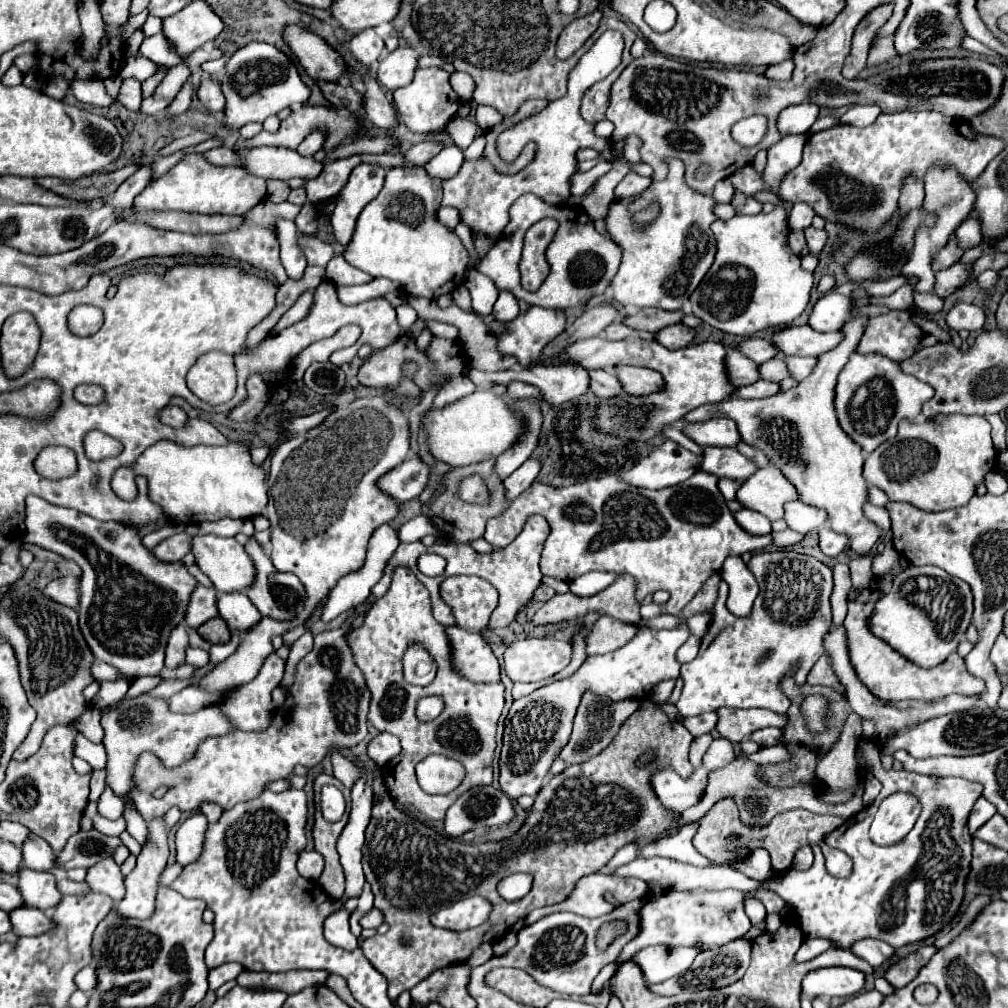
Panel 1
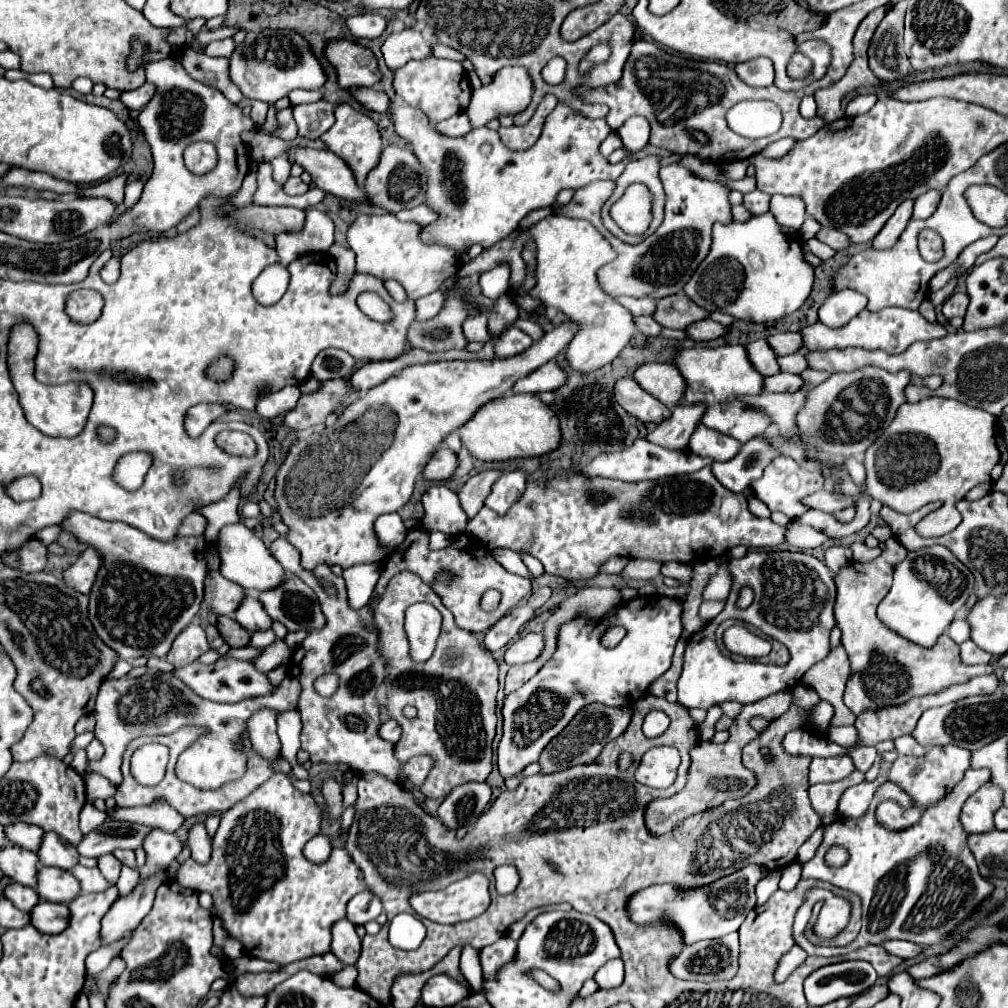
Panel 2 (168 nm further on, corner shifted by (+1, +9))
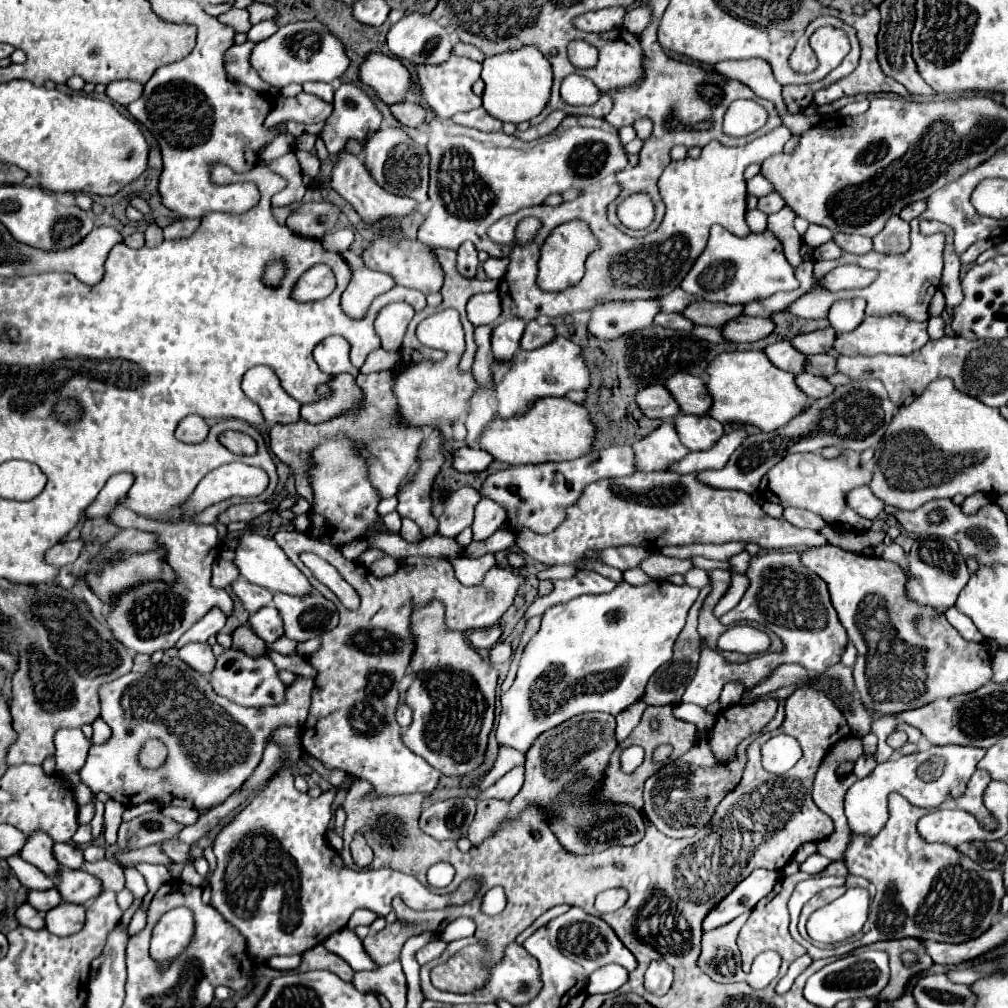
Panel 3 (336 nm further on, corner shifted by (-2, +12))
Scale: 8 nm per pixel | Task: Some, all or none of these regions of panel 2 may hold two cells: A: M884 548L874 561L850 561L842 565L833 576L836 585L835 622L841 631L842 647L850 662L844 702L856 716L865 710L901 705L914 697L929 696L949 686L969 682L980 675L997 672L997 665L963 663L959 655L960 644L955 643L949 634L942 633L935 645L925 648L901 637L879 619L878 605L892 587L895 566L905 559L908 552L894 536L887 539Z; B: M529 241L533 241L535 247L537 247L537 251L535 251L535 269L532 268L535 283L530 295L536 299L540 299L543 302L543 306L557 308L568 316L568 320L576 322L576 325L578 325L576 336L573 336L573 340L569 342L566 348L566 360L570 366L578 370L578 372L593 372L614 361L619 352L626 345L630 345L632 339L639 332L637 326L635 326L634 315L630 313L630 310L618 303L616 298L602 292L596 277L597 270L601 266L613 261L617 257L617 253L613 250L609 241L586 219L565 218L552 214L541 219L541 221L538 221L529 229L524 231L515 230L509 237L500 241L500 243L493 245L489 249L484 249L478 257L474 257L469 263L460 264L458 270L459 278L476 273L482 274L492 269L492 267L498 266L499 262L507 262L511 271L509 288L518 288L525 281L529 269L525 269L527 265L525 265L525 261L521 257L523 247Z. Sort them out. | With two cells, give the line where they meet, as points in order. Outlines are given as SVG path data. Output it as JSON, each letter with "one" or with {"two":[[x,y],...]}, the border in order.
{"A":"one","B":"one"}

